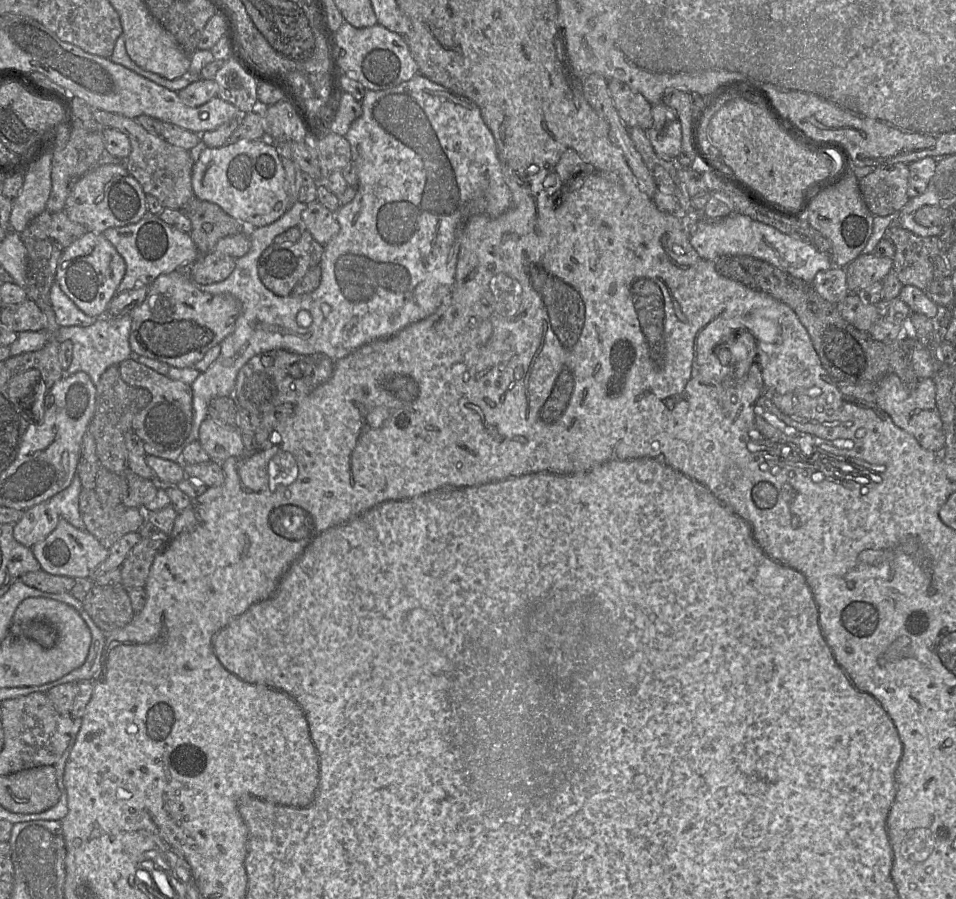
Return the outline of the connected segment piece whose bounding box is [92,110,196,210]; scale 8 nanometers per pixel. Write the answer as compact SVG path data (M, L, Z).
M93 110L93 118L102 127L117 129L130 141L131 151L125 160L125 168L139 182L145 194L158 199L164 208L179 208L194 197L192 190L192 169L195 163L195 151L188 151L168 143L159 135L148 133L134 119L121 114Z

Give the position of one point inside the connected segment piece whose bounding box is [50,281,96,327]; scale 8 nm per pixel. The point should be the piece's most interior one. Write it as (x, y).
(66, 312)

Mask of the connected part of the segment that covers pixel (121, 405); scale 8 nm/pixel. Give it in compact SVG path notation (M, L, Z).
M118 365L106 369L95 388L95 410L88 430L94 437L101 467L121 475L127 468L125 433L132 428L135 415L150 402L151 394L144 388L125 383L121 378Z

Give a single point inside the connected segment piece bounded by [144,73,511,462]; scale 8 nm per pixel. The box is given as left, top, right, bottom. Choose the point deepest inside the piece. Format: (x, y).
(426, 162)

